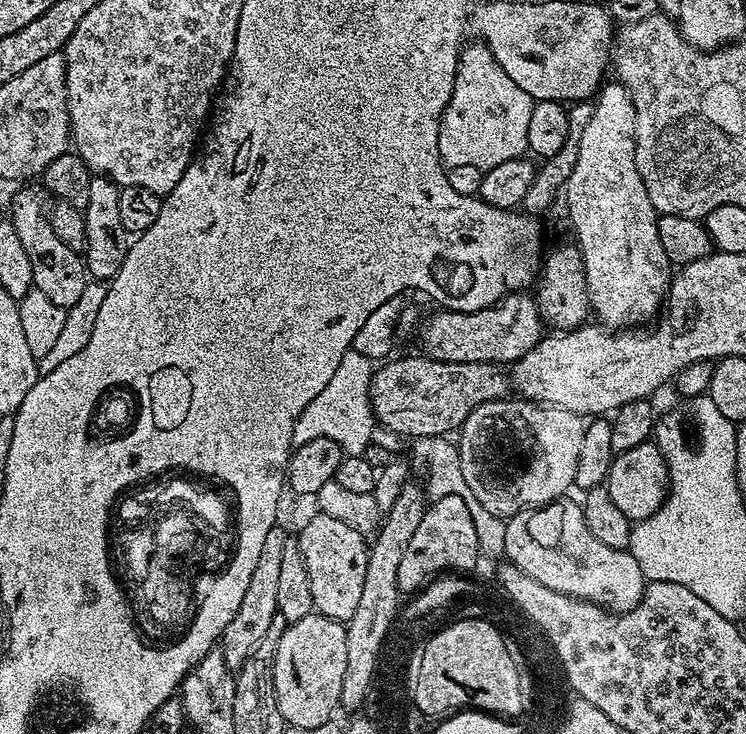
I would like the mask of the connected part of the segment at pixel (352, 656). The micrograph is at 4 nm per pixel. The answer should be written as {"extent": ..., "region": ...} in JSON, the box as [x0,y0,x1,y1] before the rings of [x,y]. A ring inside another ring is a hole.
{"extent":[340,482,426,708],"region":[[[409,482],[394,501],[394,506],[383,515],[380,531],[375,533],[368,550],[366,562],[366,582],[362,582],[362,598],[354,610],[354,618],[346,621],[346,678],[342,678],[340,708],[365,707],[369,691],[369,677],[376,657],[377,647],[384,646],[389,633],[393,631],[401,608],[396,605],[396,571],[402,563],[402,554],[410,537],[418,531],[418,522],[422,522],[426,507],[426,492],[415,482]]]}

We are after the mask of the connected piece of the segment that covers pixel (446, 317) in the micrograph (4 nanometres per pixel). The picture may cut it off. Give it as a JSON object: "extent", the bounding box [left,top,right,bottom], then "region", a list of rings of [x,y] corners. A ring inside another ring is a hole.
{"extent":[419,292,546,366],"region":[[[513,292],[500,303],[473,312],[436,313],[419,329],[423,355],[442,362],[478,362],[511,366],[542,339],[546,325],[540,318],[535,299],[524,292]]]}

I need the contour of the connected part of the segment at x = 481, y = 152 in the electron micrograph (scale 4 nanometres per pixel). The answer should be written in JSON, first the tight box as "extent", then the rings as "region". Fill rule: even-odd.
{"extent":[440,42,534,170],"region":[[[472,42],[461,51],[460,65],[456,67],[456,81],[450,102],[440,119],[440,160],[448,168],[478,166],[482,170],[499,166],[507,160],[521,159],[528,152],[526,133],[530,123],[530,110],[534,101],[494,58],[487,44]]]}

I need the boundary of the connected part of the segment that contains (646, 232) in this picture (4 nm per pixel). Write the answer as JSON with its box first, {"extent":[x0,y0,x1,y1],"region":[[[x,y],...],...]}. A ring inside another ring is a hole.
{"extent":[562,82,674,330],"region":[[[608,82],[601,87],[594,100],[594,107],[590,114],[590,122],[586,122],[586,130],[582,130],[580,141],[578,142],[578,162],[574,162],[574,174],[564,183],[562,189],[562,200],[568,203],[568,220],[572,223],[574,243],[582,254],[582,262],[586,270],[586,286],[588,287],[588,307],[591,315],[603,327],[609,330],[632,330],[637,326],[647,325],[655,321],[661,315],[662,309],[668,298],[668,288],[672,284],[674,275],[674,265],[670,258],[666,256],[665,247],[658,234],[659,215],[650,202],[650,194],[646,194],[646,182],[642,182],[642,174],[638,174],[638,162],[636,161],[636,127],[634,126],[634,102],[626,90],[626,86],[619,82]]]}

